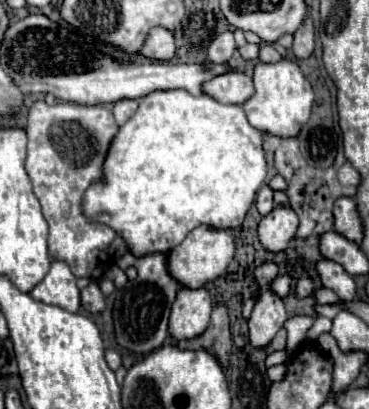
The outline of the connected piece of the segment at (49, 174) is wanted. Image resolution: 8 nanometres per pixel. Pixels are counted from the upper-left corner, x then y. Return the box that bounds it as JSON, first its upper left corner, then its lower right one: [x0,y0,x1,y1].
[26,101,118,279]

